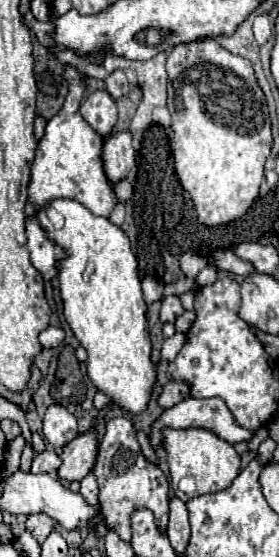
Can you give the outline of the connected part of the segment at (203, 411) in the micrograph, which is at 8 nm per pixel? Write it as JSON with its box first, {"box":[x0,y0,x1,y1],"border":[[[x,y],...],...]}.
{"box":[150,397,252,447],"border":[[[188,397],[180,403],[176,403],[174,407],[170,409],[164,409],[162,415],[152,423],[152,429],[150,429],[150,445],[152,447],[158,447],[158,445],[164,445],[164,435],[162,431],[166,427],[172,427],[172,429],[190,429],[190,427],[200,427],[200,429],[208,429],[212,431],[214,435],[218,435],[220,439],[228,441],[228,443],[240,443],[240,441],[250,441],[252,439],[252,431],[248,429],[242,429],[234,419],[232,419],[232,413],[228,411],[226,403],[218,397],[212,397],[212,399],[194,399],[194,397]]]}

